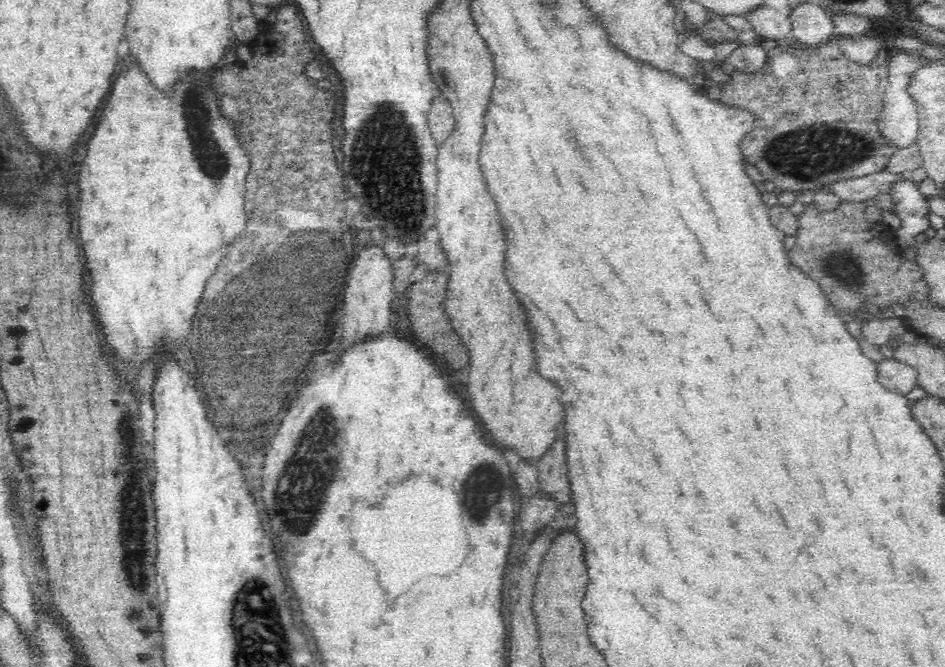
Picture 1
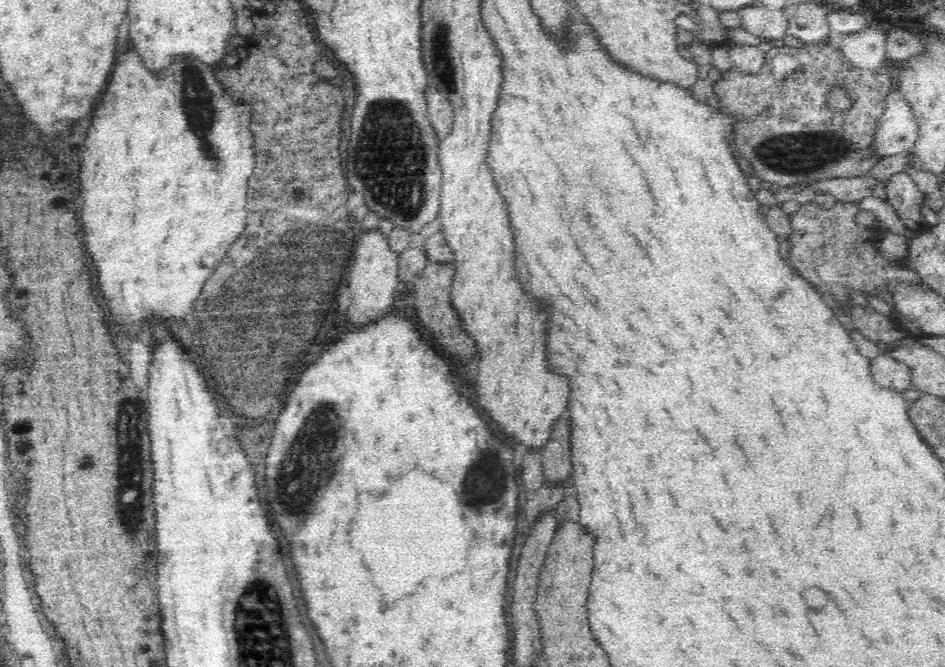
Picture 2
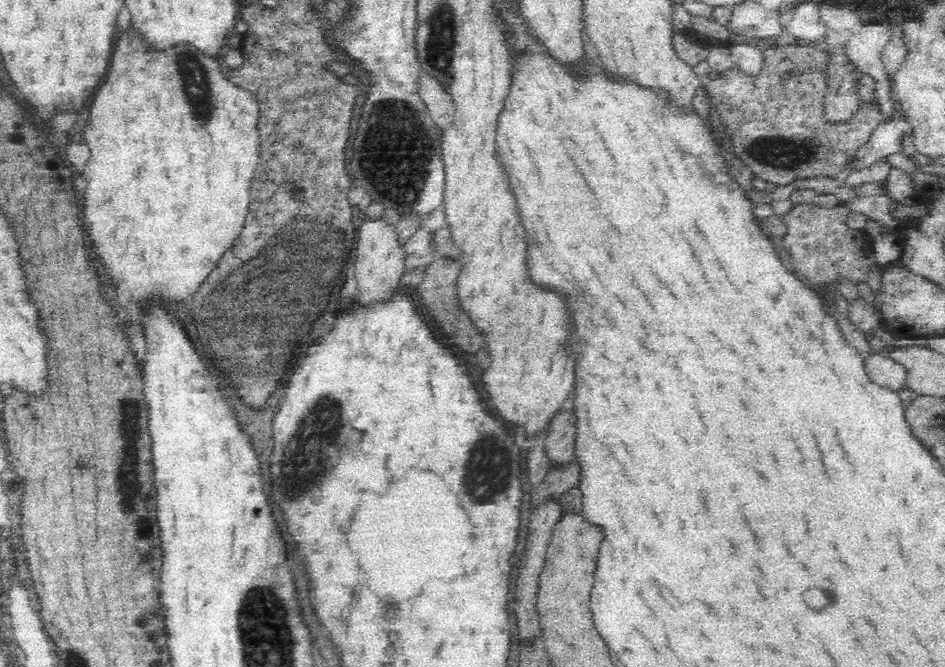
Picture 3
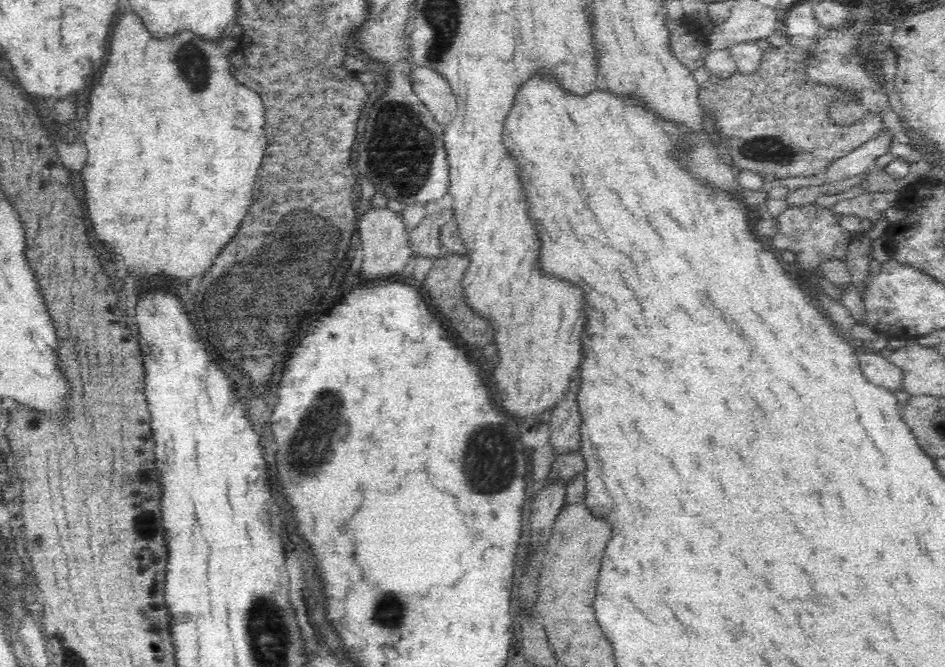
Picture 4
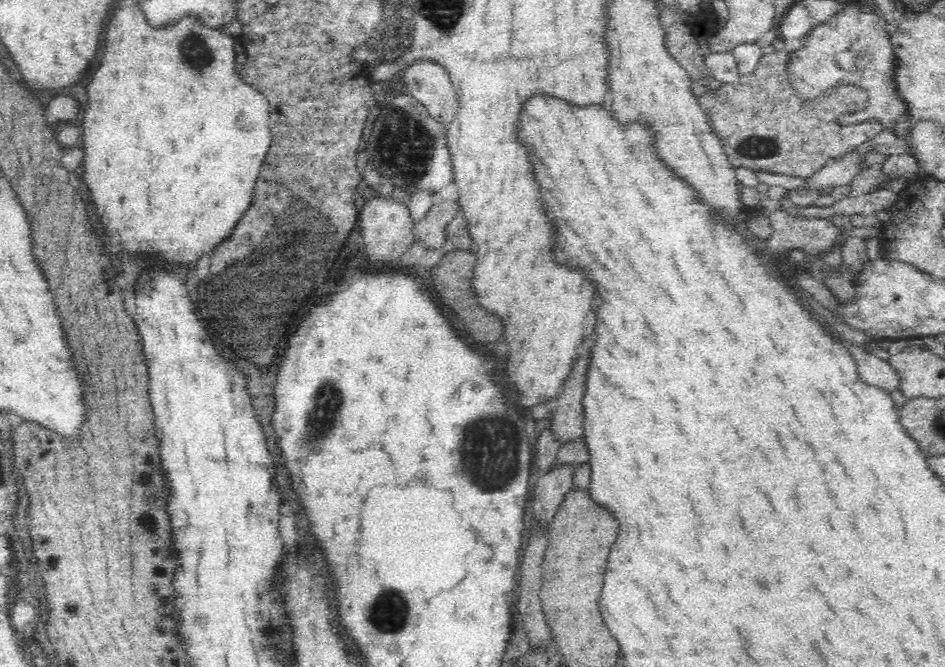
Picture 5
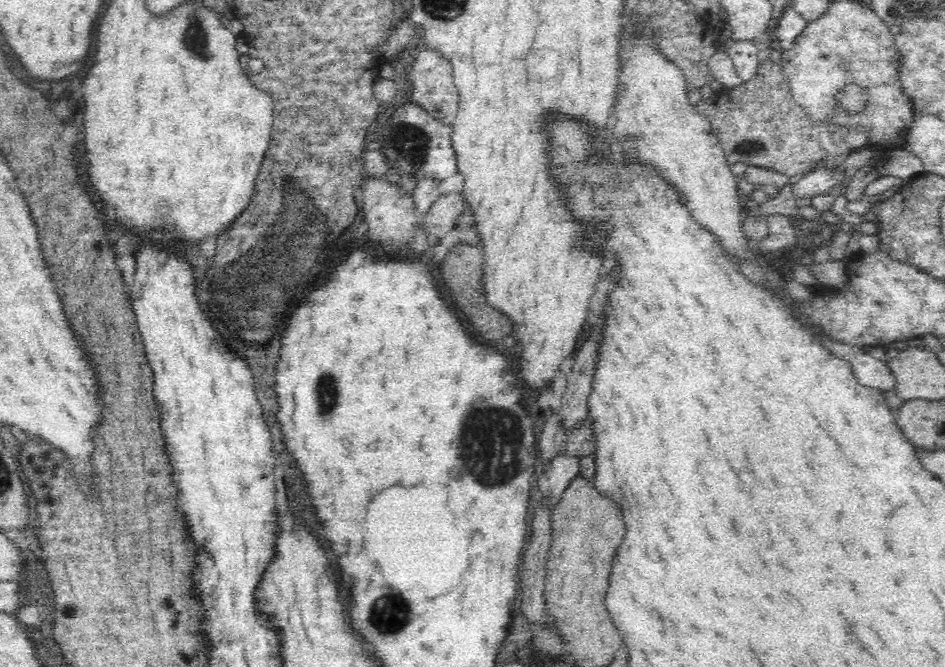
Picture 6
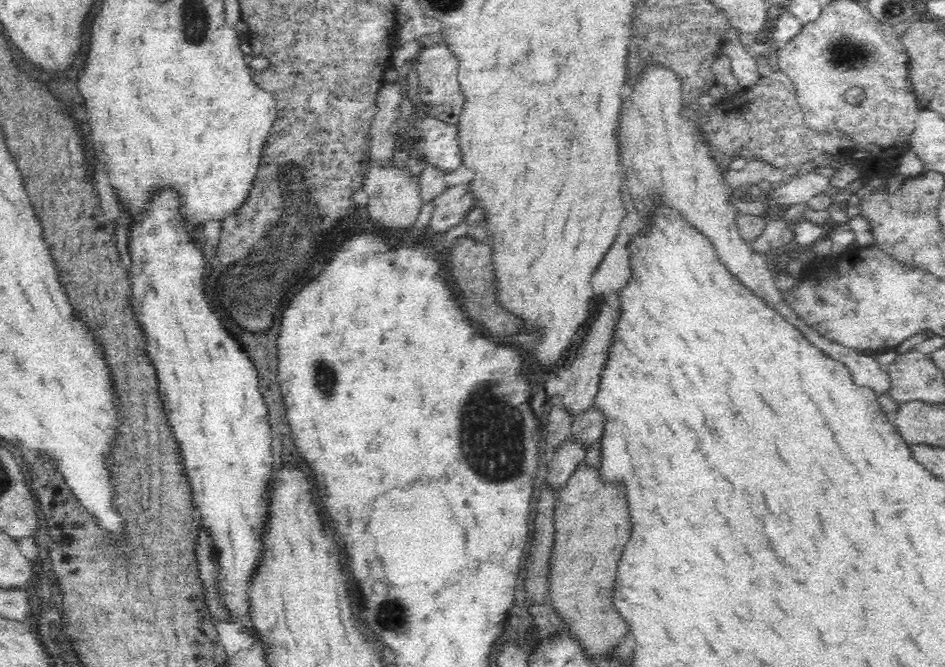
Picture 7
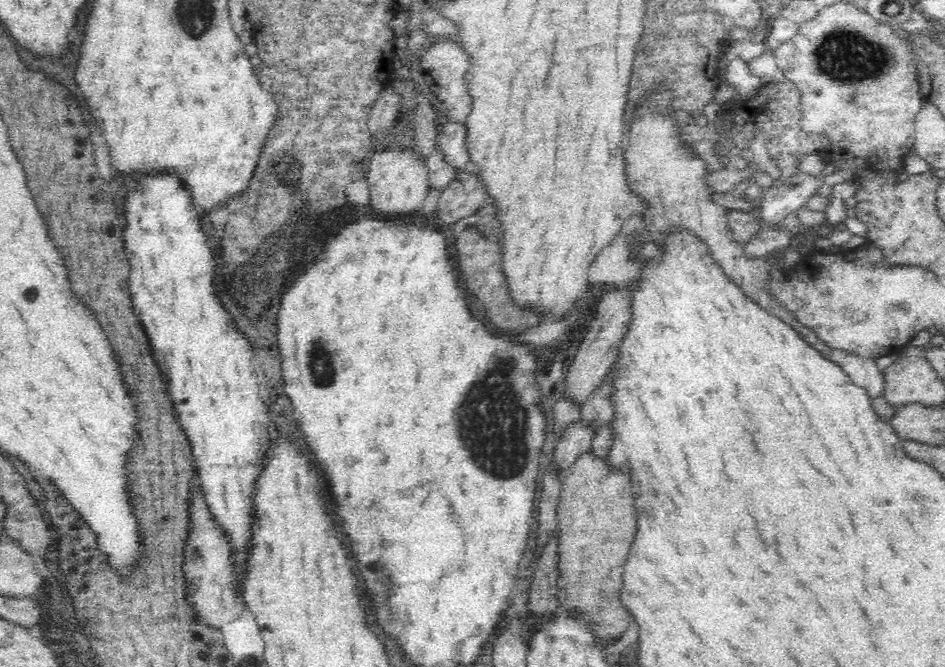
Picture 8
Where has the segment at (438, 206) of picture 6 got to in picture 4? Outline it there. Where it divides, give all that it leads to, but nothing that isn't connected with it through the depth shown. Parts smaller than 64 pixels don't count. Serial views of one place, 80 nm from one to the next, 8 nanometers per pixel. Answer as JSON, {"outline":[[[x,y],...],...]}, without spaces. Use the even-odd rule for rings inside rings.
{"outline":[[[446,208],[442,211],[434,211],[433,214],[427,215],[422,222],[412,230],[408,235],[410,240],[410,249],[414,258],[434,258],[443,255],[440,247],[440,226],[436,220],[444,219],[446,222],[452,220],[451,209]]]}

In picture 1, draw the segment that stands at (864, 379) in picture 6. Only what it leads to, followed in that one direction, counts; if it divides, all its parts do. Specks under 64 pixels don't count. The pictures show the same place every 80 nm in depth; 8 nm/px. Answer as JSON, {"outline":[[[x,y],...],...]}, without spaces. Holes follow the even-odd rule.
{"outline":[[[883,358],[878,363],[878,381],[890,391],[906,395],[918,385],[918,371],[895,358]]]}

